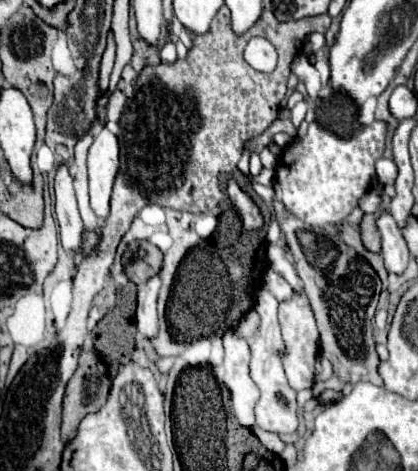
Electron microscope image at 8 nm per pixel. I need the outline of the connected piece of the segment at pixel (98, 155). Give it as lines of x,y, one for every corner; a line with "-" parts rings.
103,127
95,135
87,157
91,209
99,219
105,219
109,215
109,197
113,179
117,175
117,167
119,167
117,137
107,127

